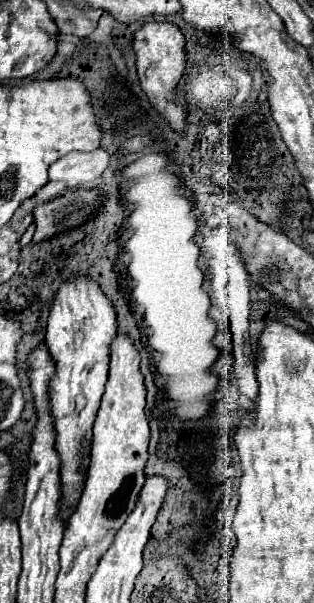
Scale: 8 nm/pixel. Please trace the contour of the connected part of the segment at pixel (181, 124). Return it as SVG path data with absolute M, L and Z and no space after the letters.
M146 22L134 34L134 52L136 52L136 66L138 66L138 80L142 90L148 96L152 108L170 124L170 128L178 134L186 132L186 108L176 104L174 90L184 74L186 68L186 40L182 32L168 22Z

